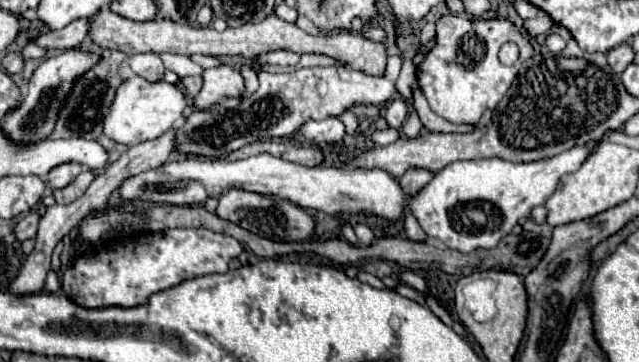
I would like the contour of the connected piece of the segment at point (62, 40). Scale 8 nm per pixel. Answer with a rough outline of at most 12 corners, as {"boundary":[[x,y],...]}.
{"boundary":[[88,19],[64,29],[46,29],[34,43],[42,49],[78,47],[88,33]]}

